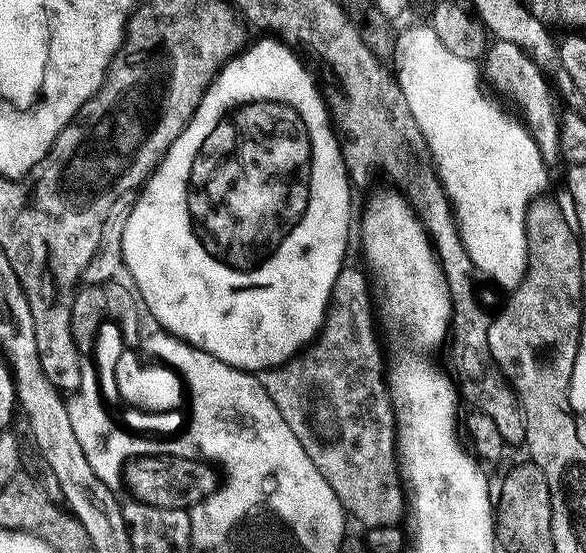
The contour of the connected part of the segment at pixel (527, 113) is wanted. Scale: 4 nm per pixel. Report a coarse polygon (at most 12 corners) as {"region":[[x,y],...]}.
{"region":[[494,40],[483,77],[521,112],[541,158],[561,157],[559,113],[532,56]]}

